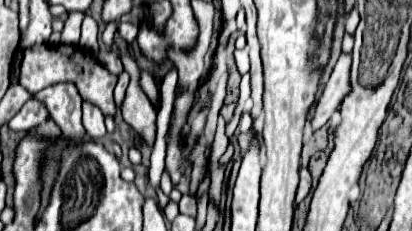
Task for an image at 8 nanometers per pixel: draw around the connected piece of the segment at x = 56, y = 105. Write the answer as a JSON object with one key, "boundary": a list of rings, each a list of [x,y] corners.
{"boundary":[[[74,83],[50,85],[50,87],[42,89],[36,95],[36,99],[40,99],[48,107],[50,117],[56,121],[56,125],[60,127],[60,131],[66,137],[78,139],[86,133],[84,125],[80,121],[80,117],[82,117],[82,97],[80,97]]]}

